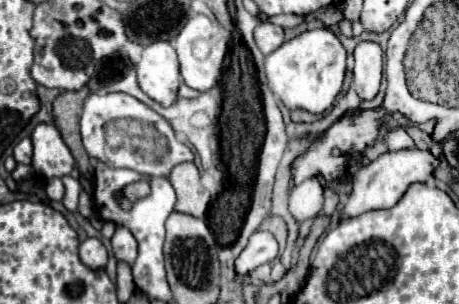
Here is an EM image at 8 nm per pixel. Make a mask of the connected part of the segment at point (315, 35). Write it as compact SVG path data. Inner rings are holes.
M328 28L308 30L290 42L284 42L264 60L268 88L288 110L306 110L312 114L324 114L336 100L344 74L346 74L346 50L338 36Z

